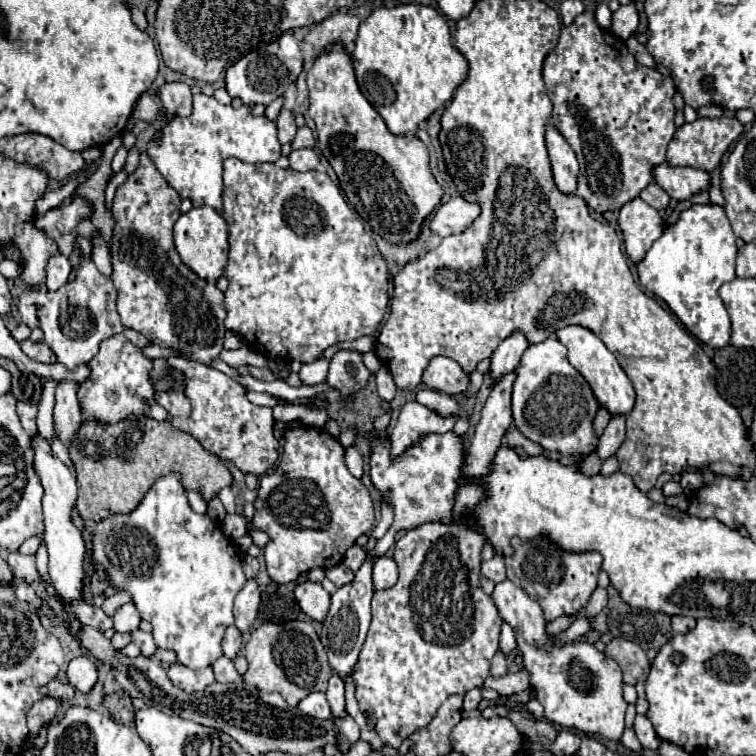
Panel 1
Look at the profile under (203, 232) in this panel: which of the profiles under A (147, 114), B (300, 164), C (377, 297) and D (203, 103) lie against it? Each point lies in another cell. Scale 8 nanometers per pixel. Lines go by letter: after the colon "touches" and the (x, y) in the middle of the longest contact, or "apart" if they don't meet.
A: apart
B: apart
C: touches (227, 241)
D: touches (210, 207)

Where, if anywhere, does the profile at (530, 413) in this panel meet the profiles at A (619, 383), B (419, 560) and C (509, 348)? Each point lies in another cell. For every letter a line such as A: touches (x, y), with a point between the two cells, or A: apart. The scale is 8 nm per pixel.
A: touches (577, 370)
B: touches (510, 399)
C: touches (521, 357)

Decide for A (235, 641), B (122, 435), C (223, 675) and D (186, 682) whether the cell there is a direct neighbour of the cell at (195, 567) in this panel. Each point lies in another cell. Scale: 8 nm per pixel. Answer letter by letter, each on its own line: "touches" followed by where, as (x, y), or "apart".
A: touches (223, 637)
B: touches (145, 494)
C: touches (215, 659)
D: touches (193, 668)

